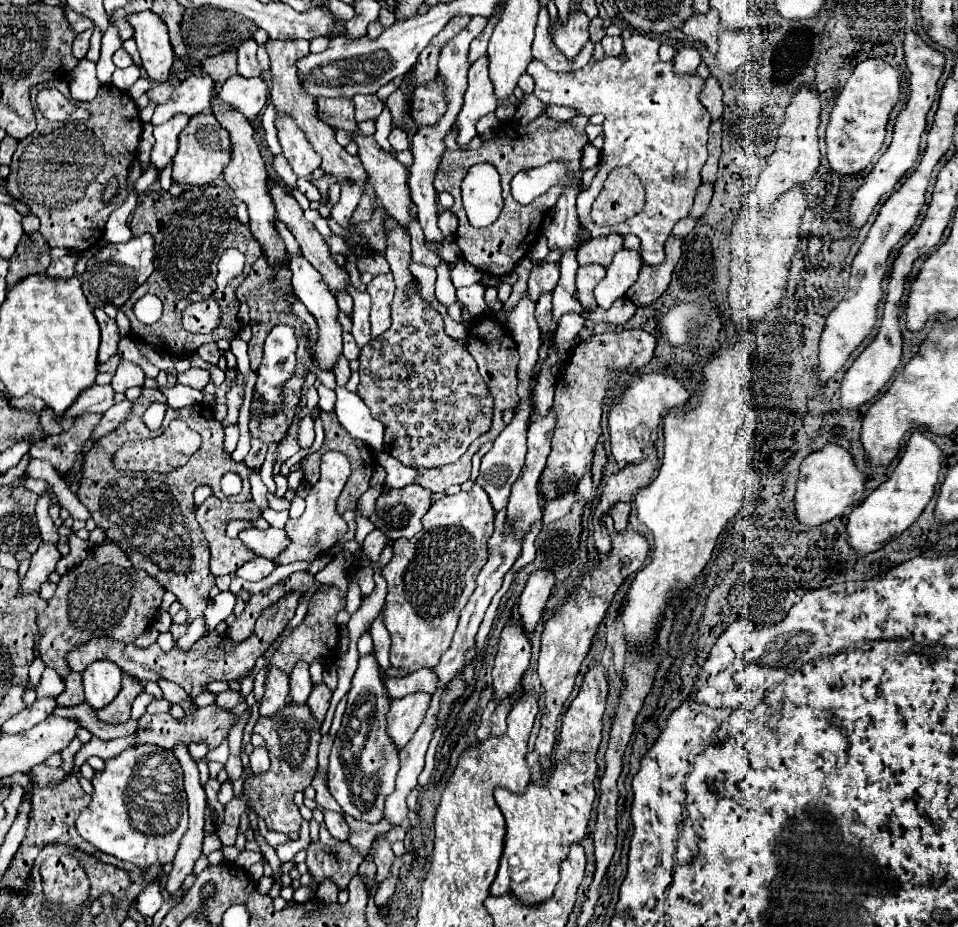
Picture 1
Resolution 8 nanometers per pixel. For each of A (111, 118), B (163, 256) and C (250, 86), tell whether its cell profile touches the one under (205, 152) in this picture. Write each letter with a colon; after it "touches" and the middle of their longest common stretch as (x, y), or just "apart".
A: apart
B: touches (199, 186)
C: apart

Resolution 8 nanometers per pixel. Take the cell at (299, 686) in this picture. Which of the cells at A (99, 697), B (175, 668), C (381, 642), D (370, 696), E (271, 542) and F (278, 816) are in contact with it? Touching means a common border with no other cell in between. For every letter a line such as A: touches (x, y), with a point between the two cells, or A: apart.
A: apart
B: apart
C: apart
D: apart
E: apart
F: touches (295, 702)

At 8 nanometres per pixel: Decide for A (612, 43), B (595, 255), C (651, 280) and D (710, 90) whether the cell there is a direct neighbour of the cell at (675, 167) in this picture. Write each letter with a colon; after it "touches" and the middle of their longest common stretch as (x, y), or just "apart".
A: touches (611, 55)
B: touches (607, 234)
C: touches (664, 255)
D: touches (702, 103)

